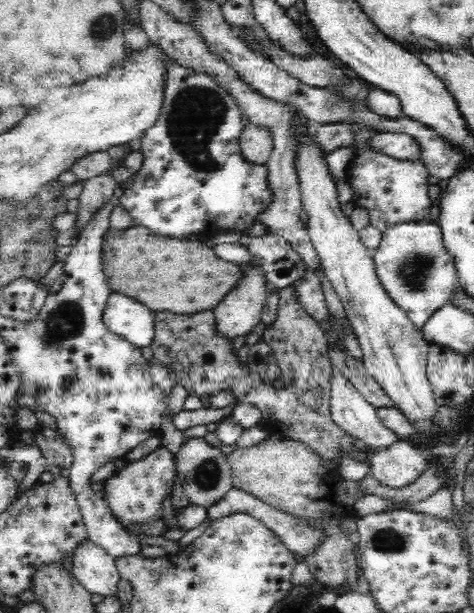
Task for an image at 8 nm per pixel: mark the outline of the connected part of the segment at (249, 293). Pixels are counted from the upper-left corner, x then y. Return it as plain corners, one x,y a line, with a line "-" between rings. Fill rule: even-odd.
253,258
250,262
239,264
239,266
241,268
240,282
237,282
233,290
214,308
216,332
230,340
241,334
249,334
249,331
261,320
263,306
268,298
268,282
261,265

